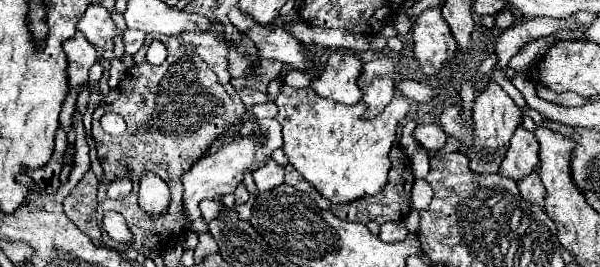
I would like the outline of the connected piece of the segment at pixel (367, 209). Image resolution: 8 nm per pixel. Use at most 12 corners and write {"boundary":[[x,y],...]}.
{"boundary":[[393,145],[389,183],[379,195],[353,205],[333,205],[293,169],[285,183],[305,191],[339,219],[367,225],[409,215],[413,169]]}

